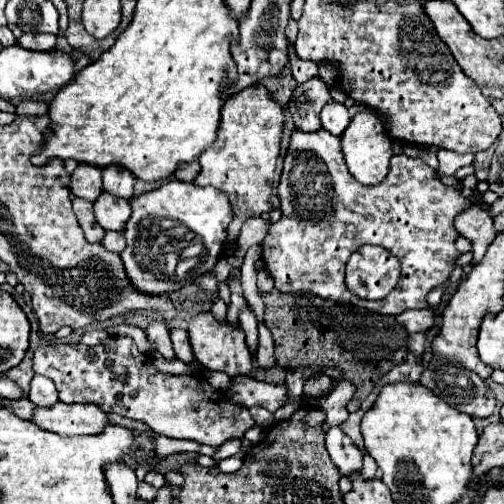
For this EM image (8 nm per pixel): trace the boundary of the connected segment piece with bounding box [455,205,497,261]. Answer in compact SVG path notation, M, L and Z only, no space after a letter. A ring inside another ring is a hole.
M475 205L467 209L467 213L459 213L459 217L455 219L455 227L473 243L473 261L479 261L483 257L483 251L493 243L497 235L491 215Z

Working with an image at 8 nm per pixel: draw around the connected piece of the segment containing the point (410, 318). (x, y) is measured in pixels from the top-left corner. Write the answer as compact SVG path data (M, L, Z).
M419 309L419 311L405 311L397 315L397 321L409 331L409 333L421 333L433 327L435 313L431 309Z

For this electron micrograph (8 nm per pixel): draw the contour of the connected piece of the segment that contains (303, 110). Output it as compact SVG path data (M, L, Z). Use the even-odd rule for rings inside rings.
M309 79L307 83L297 85L291 95L291 103L287 103L295 127L307 133L319 131L321 129L319 113L329 99L331 99L329 89L321 79Z

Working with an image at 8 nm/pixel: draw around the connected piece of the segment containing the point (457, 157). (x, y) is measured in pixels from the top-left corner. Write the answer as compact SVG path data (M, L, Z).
M441 149L437 152L439 162L438 171L441 175L445 175L445 177L453 177L457 173L457 169L461 169L465 165L471 165L473 157L475 157L473 153L458 154Z

